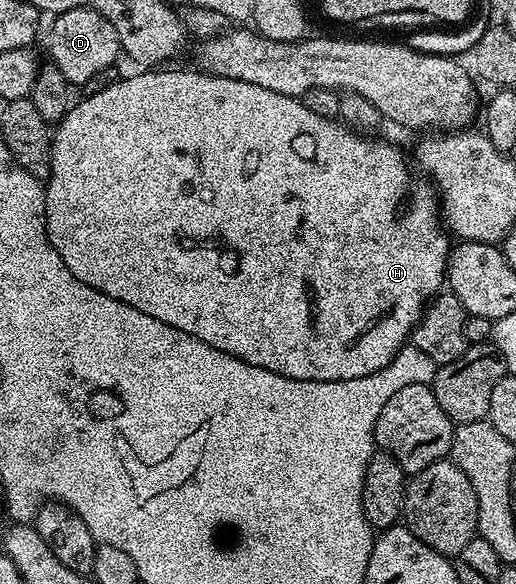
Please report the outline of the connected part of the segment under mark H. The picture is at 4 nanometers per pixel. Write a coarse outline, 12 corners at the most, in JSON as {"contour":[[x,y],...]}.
{"contour":[[149,68],[56,123],[83,284],[247,364],[379,372],[436,201],[304,101]]}

